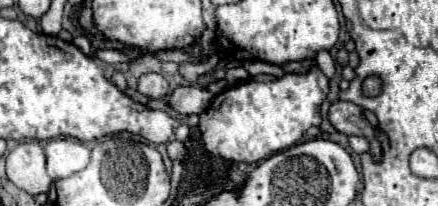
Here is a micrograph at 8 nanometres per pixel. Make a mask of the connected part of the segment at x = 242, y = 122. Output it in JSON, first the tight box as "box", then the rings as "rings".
{"box":[200,64,328,164],"rings":[[[312,64],[306,74],[284,74],[272,82],[242,82],[220,92],[200,116],[200,132],[210,154],[254,164],[302,140],[310,126],[320,126],[320,104],[328,96],[328,78]]]}

